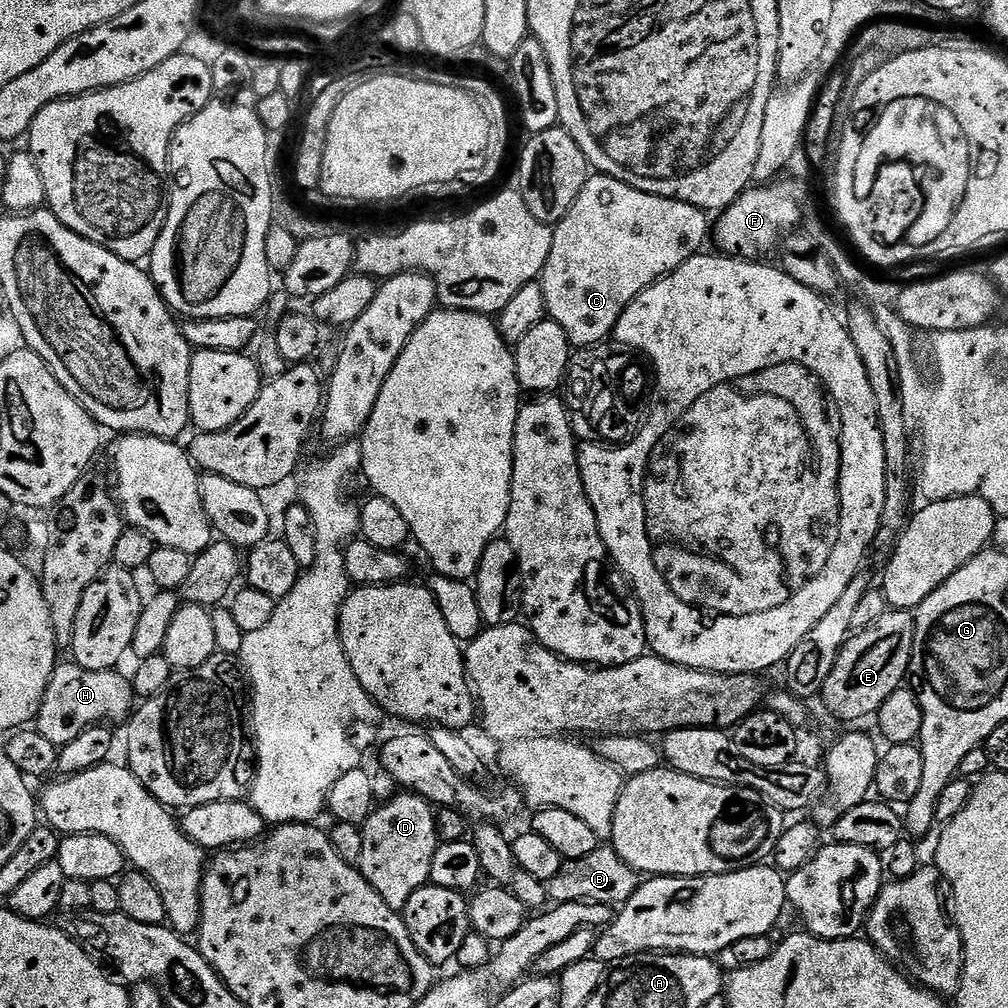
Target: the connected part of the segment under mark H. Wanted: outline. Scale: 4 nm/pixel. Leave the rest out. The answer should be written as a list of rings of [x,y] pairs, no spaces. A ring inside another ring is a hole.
[[[74,662],[67,663],[57,663],[34,721],[34,730],[58,750],[74,742],[87,728],[103,725],[107,716],[124,722],[134,711],[133,681],[127,675],[124,677],[120,670],[111,668],[86,670]]]

